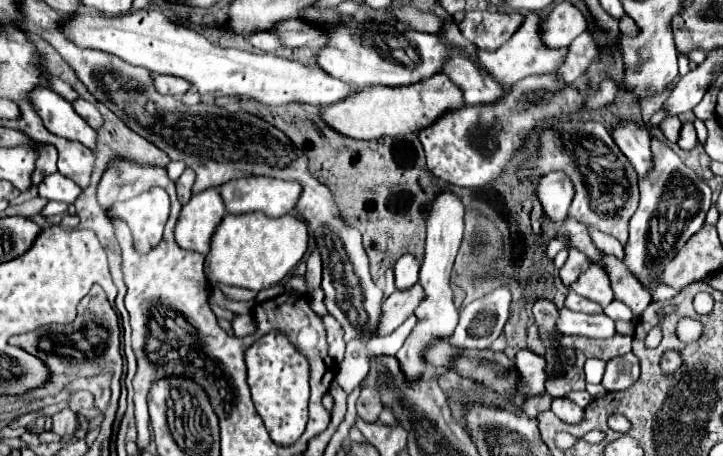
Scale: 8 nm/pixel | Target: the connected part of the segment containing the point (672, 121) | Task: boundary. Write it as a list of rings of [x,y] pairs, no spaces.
[[[668,117],[668,119],[664,119],[664,121],[660,123],[660,129],[662,129],[664,137],[666,137],[668,141],[672,141],[672,143],[678,141],[680,127],[682,127],[682,123],[678,121],[678,117]]]

